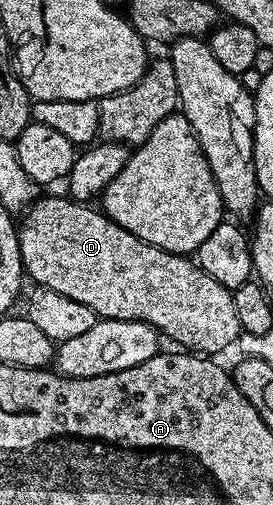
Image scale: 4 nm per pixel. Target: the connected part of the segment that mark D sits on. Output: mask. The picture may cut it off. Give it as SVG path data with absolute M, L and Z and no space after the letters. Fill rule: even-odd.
M37 197L31 206L27 207L24 219L19 219L18 233L20 236L20 258L24 262L24 273L29 279L36 281L37 287L45 290L53 290L62 296L70 296L70 300L78 300L78 304L86 304L86 308L90 308L96 313L97 319L113 318L114 320L134 320L135 322L145 322L150 324L165 339L168 338L172 342L177 342L177 347L183 348L188 352L195 352L201 356L220 356L224 349L231 344L232 341L241 337L242 331L238 324L238 311L234 308L234 296L232 291L227 290L222 284L218 284L218 280L214 280L214 276L210 276L203 270L191 257L183 254L171 254L157 246L146 244L142 240L138 240L138 236L134 236L130 232L126 232L116 222L108 219L107 214L94 208L95 205L77 202L71 197L64 198L44 198Z

